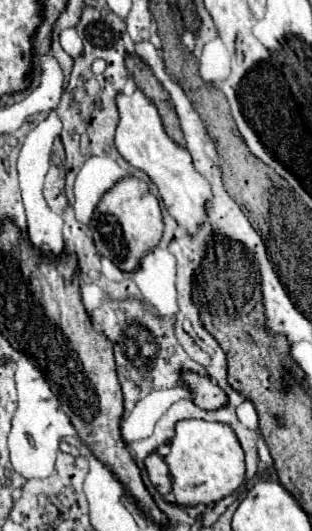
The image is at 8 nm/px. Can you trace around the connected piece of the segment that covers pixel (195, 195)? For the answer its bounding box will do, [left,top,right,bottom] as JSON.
[115,88,211,234]

